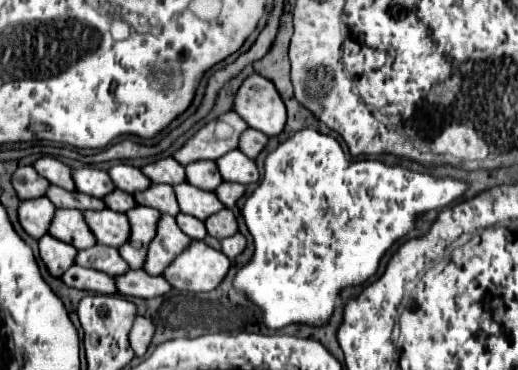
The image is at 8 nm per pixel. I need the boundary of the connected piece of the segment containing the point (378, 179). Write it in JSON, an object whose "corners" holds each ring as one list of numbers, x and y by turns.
{"corners":[[305,128,279,144,279,148,267,156,264,169,257,188,242,209,255,240,255,256,237,272,235,288,245,292,245,296,263,310,263,322,273,330,299,322,309,326,325,324,333,312,337,292,373,276,385,250,413,230,417,214,445,208,467,190,465,182,453,178,439,180,373,158,345,158,335,138,319,134,313,128]]}

